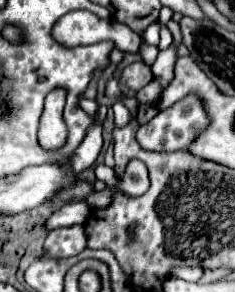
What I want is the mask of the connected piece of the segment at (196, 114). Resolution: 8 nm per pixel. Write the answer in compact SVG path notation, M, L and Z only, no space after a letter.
M187 94L181 102L175 102L173 106L161 110L151 122L143 124L137 132L137 140L145 150L153 150L153 152L187 150L195 142L197 134L205 130L205 126L209 126L209 114L205 114L205 106L201 98L197 98L197 94Z

